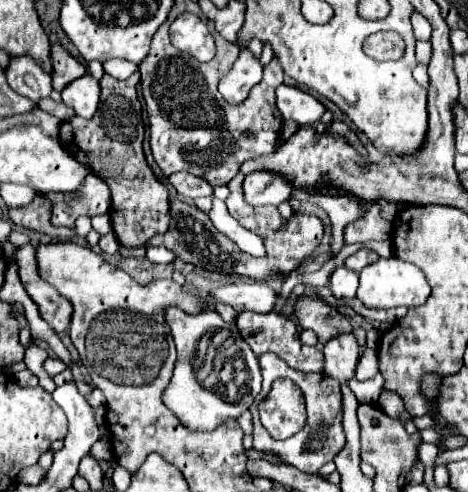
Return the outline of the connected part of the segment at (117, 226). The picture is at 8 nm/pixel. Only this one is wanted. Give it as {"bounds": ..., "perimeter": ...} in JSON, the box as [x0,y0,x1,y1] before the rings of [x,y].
{"bounds":[59,72,171,248],"perimeter":[[[139,72],[131,74],[127,80],[115,80],[113,76],[103,76],[101,78],[101,104],[97,114],[91,120],[85,118],[71,118],[61,124],[59,140],[69,150],[79,162],[91,168],[93,174],[97,174],[109,188],[111,188],[111,226],[113,232],[117,234],[117,240],[123,246],[135,248],[135,246],[145,246],[153,236],[165,234],[169,230],[171,222],[171,204],[169,204],[169,192],[167,188],[155,178],[151,168],[145,162],[143,156],[143,116],[141,116],[141,104],[137,100],[137,82],[139,82]]]}

